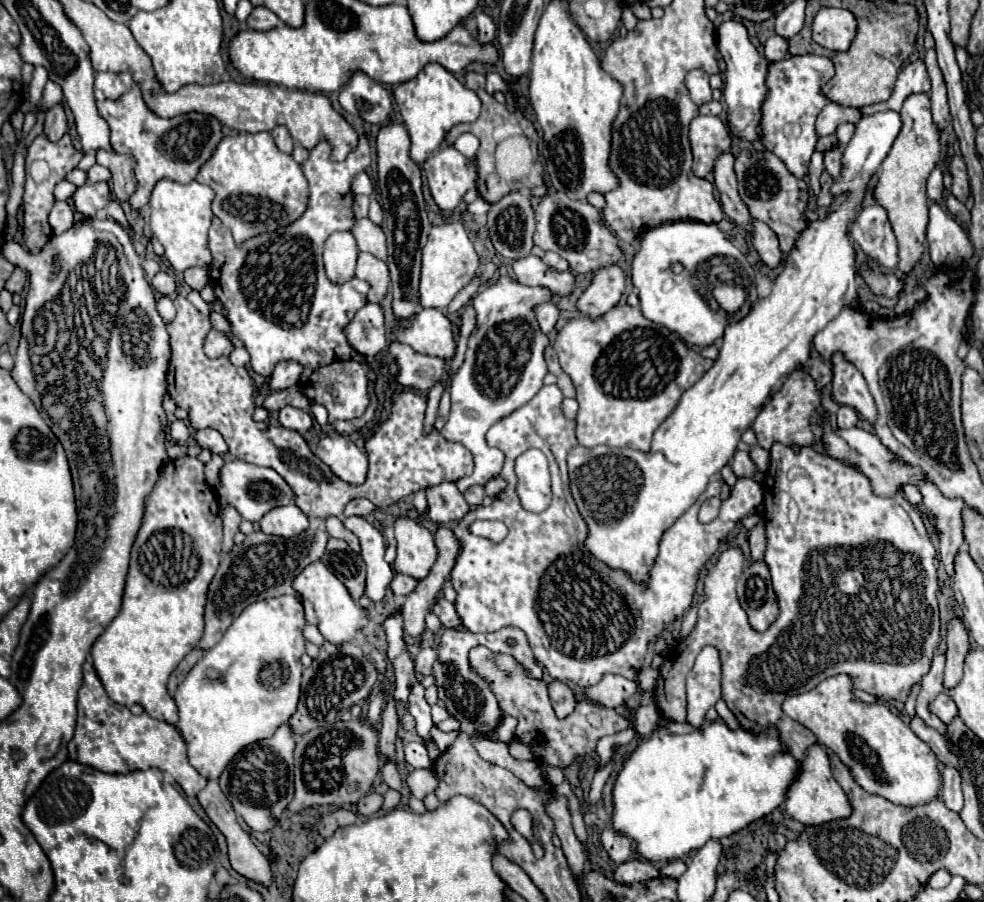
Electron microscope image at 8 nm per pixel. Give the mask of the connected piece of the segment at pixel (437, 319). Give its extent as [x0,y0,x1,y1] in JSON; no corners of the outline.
[396,308,456,360]

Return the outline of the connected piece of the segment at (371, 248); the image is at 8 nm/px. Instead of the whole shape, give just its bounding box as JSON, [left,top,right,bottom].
[352,218,386,260]

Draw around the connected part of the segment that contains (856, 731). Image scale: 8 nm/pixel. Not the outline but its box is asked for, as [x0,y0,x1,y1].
[782,676,942,806]

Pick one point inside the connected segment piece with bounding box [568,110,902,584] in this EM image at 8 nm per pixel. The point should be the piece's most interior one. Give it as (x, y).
(628, 499)

